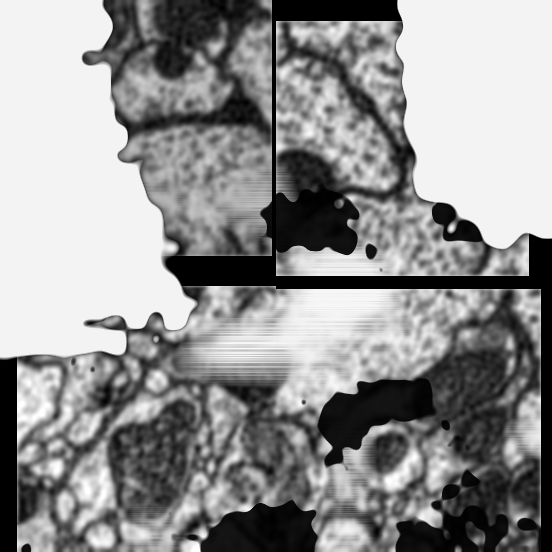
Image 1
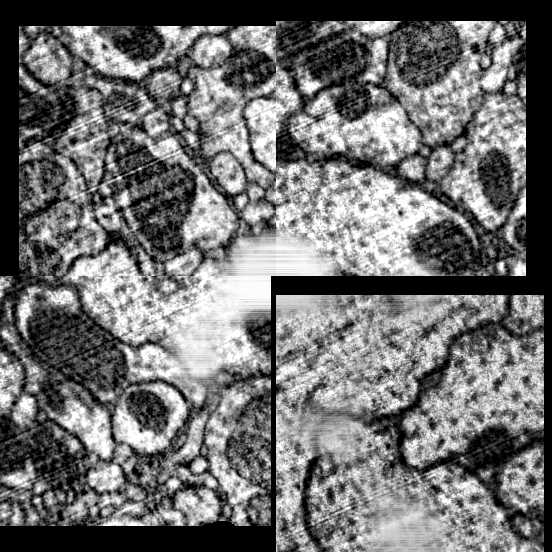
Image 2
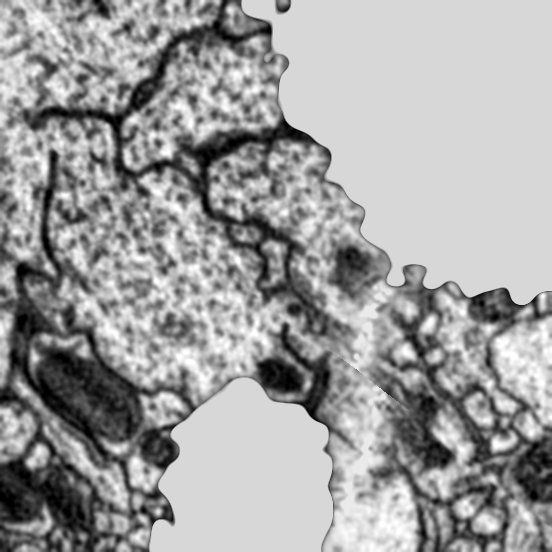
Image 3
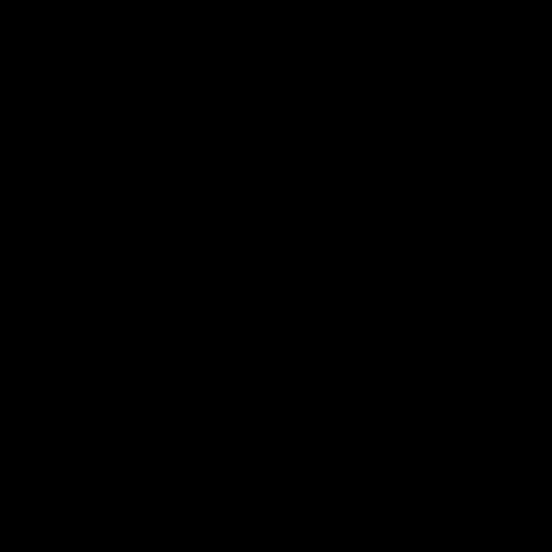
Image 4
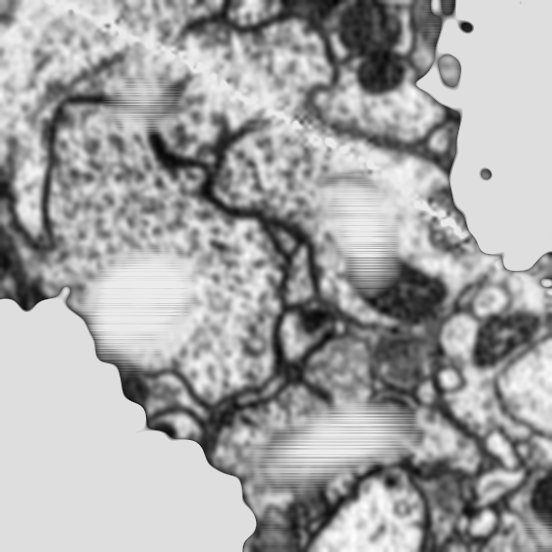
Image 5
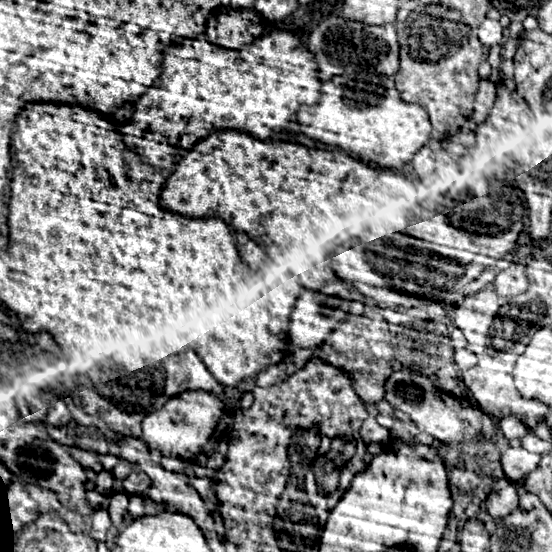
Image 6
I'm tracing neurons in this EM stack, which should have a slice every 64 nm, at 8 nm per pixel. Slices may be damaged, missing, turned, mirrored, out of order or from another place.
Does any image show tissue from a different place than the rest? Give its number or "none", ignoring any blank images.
none

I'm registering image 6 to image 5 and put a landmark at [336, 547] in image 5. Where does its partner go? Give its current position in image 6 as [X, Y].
[355, 528]

